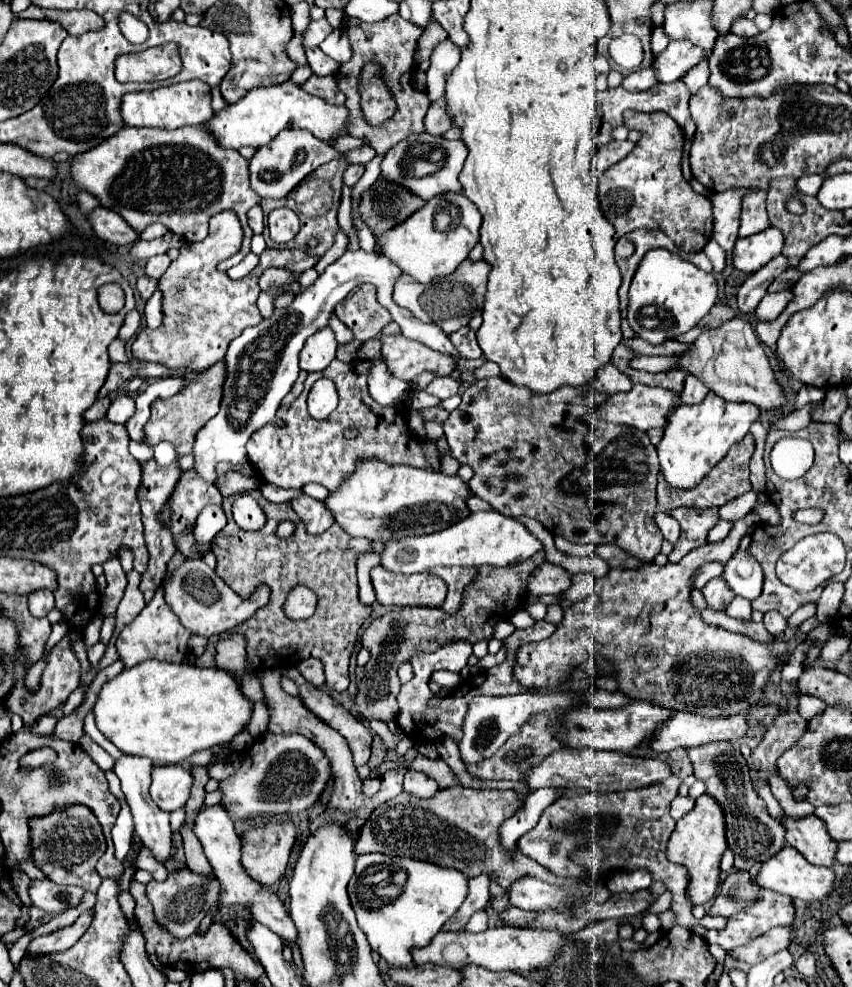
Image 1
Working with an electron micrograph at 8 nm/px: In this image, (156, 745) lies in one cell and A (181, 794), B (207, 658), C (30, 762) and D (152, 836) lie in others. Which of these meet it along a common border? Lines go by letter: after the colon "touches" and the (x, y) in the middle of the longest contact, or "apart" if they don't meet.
A: touches (169, 764)
B: touches (204, 667)
C: apart
D: touches (140, 756)

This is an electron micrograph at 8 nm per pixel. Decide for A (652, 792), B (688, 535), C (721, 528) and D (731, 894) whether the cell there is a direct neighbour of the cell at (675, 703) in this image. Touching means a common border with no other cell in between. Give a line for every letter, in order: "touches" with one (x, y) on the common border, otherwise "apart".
A: apart
B: touches (686, 554)
C: touches (723, 538)
D: apart

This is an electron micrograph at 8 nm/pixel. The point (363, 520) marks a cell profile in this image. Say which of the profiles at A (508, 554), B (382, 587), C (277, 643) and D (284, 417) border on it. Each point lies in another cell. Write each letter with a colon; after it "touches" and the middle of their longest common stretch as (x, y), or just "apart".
A: touches (429, 532)
B: apart
C: touches (352, 536)
D: touches (379, 461)

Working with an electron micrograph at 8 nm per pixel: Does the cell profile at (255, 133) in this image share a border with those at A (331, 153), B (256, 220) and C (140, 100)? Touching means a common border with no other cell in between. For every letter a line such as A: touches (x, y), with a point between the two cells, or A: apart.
A: touches (295, 128)
B: apart
C: touches (208, 119)

